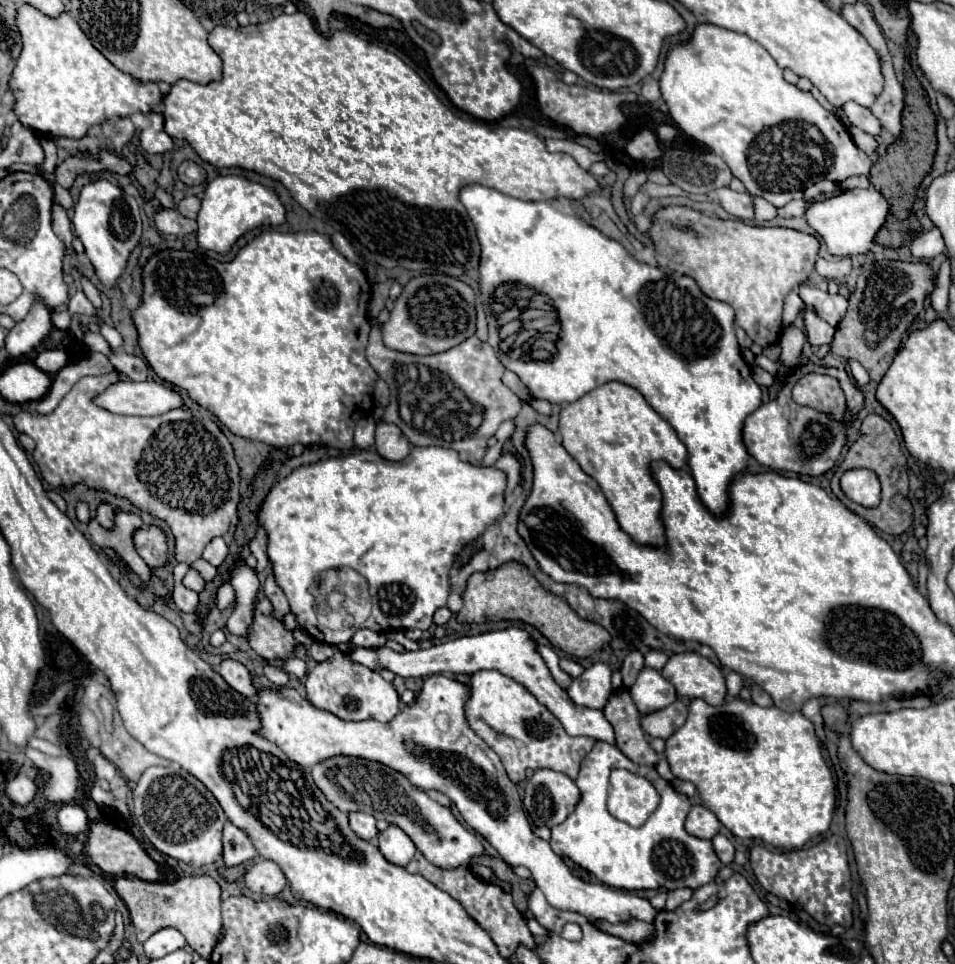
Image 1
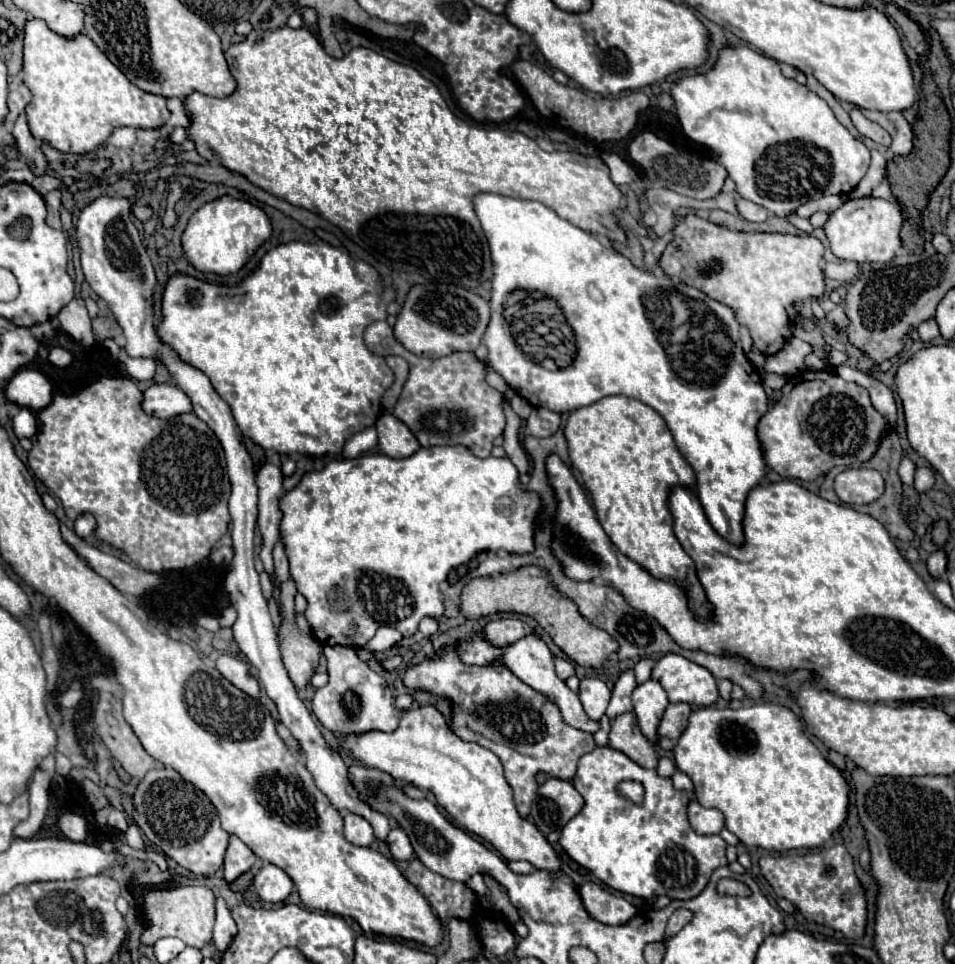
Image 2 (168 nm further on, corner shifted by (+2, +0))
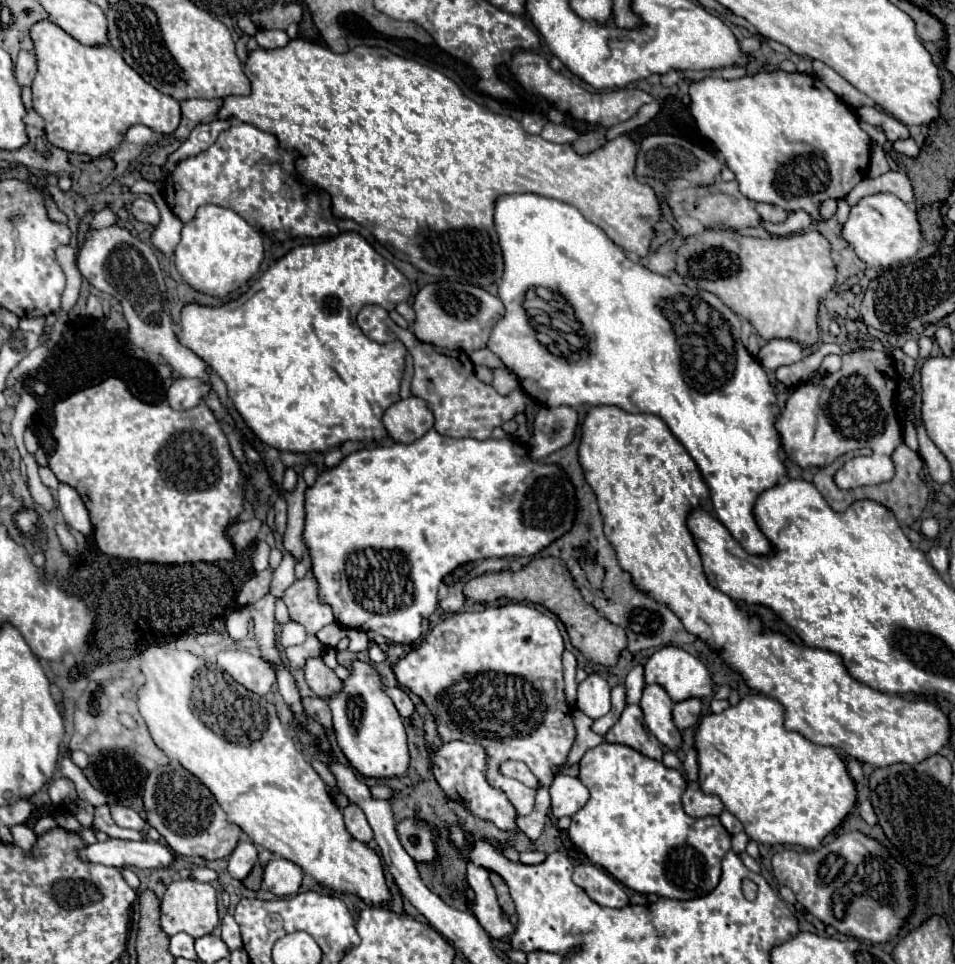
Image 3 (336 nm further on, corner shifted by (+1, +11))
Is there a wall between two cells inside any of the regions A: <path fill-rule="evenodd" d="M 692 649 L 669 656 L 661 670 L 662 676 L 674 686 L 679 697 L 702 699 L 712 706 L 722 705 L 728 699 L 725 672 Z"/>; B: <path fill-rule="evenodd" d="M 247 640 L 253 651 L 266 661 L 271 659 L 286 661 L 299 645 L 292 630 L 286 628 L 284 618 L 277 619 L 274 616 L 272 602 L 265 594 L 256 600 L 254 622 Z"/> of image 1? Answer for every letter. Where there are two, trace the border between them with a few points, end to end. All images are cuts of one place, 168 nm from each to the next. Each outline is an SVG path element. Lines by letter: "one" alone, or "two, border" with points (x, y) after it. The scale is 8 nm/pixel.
A: one
B: one

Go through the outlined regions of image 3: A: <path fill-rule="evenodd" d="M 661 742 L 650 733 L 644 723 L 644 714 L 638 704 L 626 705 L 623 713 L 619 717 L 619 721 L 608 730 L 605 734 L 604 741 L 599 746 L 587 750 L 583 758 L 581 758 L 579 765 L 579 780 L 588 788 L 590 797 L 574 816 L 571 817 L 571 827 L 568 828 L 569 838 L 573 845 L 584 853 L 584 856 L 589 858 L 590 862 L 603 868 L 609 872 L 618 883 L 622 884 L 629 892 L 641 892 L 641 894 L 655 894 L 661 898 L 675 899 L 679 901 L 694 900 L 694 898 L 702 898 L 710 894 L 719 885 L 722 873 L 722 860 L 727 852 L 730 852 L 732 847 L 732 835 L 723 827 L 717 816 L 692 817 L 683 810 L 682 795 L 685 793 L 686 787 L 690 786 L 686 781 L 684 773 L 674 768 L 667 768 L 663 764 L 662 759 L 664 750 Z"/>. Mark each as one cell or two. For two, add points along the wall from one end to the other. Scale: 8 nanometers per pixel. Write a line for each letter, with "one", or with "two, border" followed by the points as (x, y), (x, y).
A: two, border (604, 741), (623, 743), (653, 759), (661, 761)

